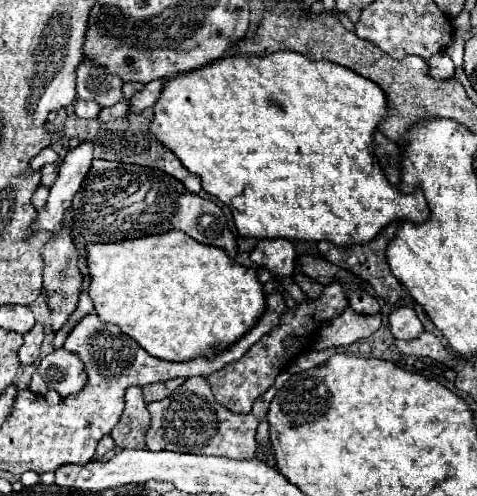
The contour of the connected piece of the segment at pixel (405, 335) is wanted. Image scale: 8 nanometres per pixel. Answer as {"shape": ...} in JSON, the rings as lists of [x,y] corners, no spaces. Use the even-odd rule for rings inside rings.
{"shape":[[[400,306],[390,314],[390,330],[398,340],[414,340],[424,332],[424,326],[412,308]]]}

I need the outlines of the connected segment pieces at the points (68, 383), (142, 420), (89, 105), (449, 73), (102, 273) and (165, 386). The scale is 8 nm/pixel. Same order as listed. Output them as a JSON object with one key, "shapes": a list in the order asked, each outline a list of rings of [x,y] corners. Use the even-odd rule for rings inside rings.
{"shapes":[[[[64,348],[52,350],[48,356],[44,356],[36,370],[46,380],[46,384],[56,390],[62,398],[80,392],[86,384],[84,364],[76,354]]],[[[130,386],[126,390],[126,410],[120,416],[118,426],[112,430],[112,438],[118,448],[144,448],[144,432],[148,430],[150,416],[146,402],[142,400],[142,388]]],[[[76,100],[76,106],[74,106],[74,110],[76,110],[76,114],[80,116],[80,118],[98,118],[98,114],[100,114],[100,104],[96,104],[96,102],[86,102],[86,100]]],[[[440,52],[440,54],[432,56],[428,60],[428,66],[430,66],[430,74],[436,80],[450,80],[452,76],[456,76],[456,66],[446,52]]],[[[172,230],[168,234],[148,238],[86,244],[86,248],[92,276],[90,298],[96,314],[100,320],[120,326],[126,336],[134,338],[148,354],[160,360],[186,362],[198,356],[212,360],[212,356],[236,344],[264,314],[266,294],[256,270],[236,264],[220,248],[200,244],[184,232]]],[[[176,378],[176,380],[168,380],[168,382],[158,382],[152,386],[144,388],[144,400],[146,402],[154,402],[154,400],[164,400],[166,396],[170,396],[178,386],[182,386],[184,380]]]]}

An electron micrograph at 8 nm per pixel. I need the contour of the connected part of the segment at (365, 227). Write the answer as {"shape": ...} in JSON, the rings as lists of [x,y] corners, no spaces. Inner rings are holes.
{"shape":[[[274,52],[272,56],[228,56],[214,64],[202,66],[198,70],[190,70],[188,74],[170,78],[154,106],[154,120],[150,126],[154,136],[166,148],[170,148],[190,172],[202,178],[202,188],[208,194],[222,200],[230,210],[234,210],[234,222],[240,236],[258,238],[258,240],[270,240],[270,238],[288,238],[288,240],[304,240],[304,242],[326,240],[336,246],[348,246],[348,244],[366,244],[374,240],[380,234],[380,230],[386,228],[390,222],[426,222],[430,218],[426,200],[398,192],[386,180],[372,152],[374,134],[378,130],[380,120],[384,120],[386,112],[388,112],[388,104],[386,104],[384,90],[376,86],[372,80],[358,76],[350,68],[336,66],[330,62],[314,62],[296,52]]]}

